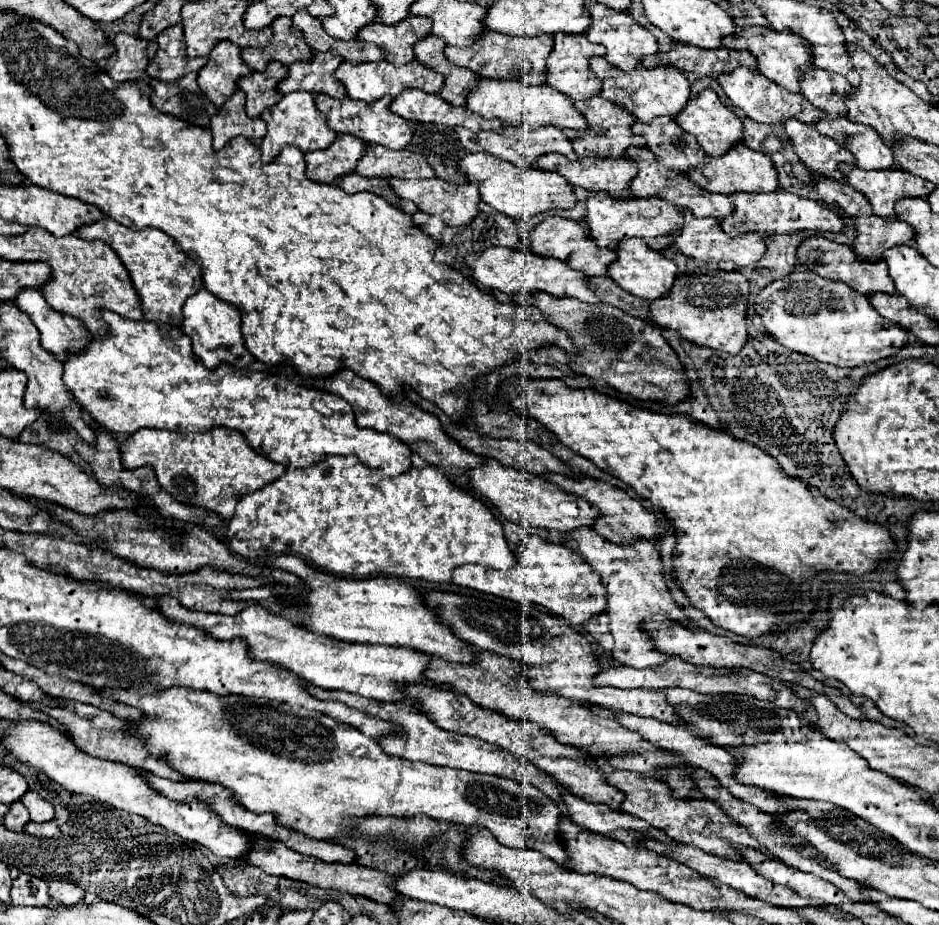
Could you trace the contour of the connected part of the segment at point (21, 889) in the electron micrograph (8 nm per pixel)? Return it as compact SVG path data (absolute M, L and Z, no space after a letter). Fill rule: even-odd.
M19 874L19 878L13 880L11 898L15 906L49 906L51 904L47 882L29 874Z

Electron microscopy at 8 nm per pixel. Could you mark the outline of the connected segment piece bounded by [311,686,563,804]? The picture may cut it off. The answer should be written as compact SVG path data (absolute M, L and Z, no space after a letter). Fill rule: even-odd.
M311 686L311 692L319 700L337 700L337 702L343 702L343 704L347 704L351 708L357 708L357 710L365 712L365 714L371 714L371 716L377 716L381 720L401 724L403 730L407 732L407 738L387 736L387 738L379 740L381 748L387 754L407 758L407 760L419 760L419 762L427 762L427 764L435 764L435 766L449 766L449 768L459 768L459 770L469 770L469 772L479 772L479 774L493 774L493 776L501 776L501 778L511 778L511 780L517 780L521 784L531 784L531 786L539 788L541 792L545 792L549 798L553 798L557 804L563 804L561 786L553 776L541 772L531 762L527 762L523 758L517 758L517 756L513 756L511 752L507 752L503 748L497 748L497 746L493 746L489 742L483 742L483 740L475 740L471 736L457 736L453 732L445 732L445 730L437 728L435 722L431 722L425 714L421 714L417 710L411 710L411 708L405 708L403 704L389 704L389 702L381 704L379 700L353 696L351 692L329 692L329 690L323 690L323 688L317 688L317 686Z

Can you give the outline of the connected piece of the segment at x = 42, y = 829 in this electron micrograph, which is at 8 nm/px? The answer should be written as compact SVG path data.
M49 820L49 822L43 822L43 824L27 822L25 832L33 834L33 836L37 836L37 838L53 838L53 836L61 836L61 832L59 832L55 820Z

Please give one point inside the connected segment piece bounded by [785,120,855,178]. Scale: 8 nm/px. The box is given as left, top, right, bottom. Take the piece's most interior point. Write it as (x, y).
(820, 154)

